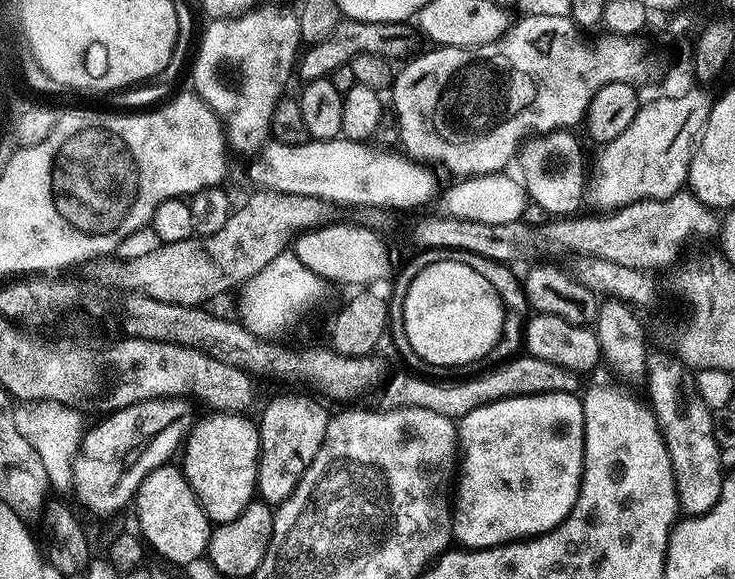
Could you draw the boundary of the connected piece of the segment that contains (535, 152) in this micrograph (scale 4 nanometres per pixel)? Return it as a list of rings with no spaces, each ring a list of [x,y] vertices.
[[[568,130],[547,132],[544,136],[529,139],[518,152],[519,175],[527,199],[542,206],[542,210],[546,210],[552,218],[575,217],[581,211],[580,203],[584,200],[584,160],[580,144],[572,135]]]

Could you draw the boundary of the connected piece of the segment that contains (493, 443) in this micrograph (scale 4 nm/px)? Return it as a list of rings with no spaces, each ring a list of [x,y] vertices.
[[[551,392],[537,396],[506,398],[498,402],[490,402],[486,406],[478,406],[478,410],[470,410],[470,414],[466,414],[458,421],[458,456],[460,477],[454,484],[454,519],[452,521],[452,534],[457,545],[465,548],[493,548],[499,544],[510,544],[514,540],[540,536],[544,532],[549,532],[551,528],[557,528],[570,514],[578,498],[584,473],[584,401],[579,395],[570,392]]]

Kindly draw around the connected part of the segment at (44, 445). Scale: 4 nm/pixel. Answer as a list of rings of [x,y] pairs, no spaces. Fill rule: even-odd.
[[[27,400],[19,401],[13,407],[14,426],[18,434],[26,438],[26,442],[34,448],[39,461],[45,467],[49,485],[53,488],[71,489],[72,468],[75,456],[80,450],[83,440],[85,424],[82,418],[71,405],[66,405],[53,400]]]

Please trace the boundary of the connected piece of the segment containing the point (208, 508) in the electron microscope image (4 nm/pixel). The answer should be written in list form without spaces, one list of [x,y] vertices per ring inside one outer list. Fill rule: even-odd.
[[[213,411],[189,431],[182,445],[184,477],[190,482],[202,510],[213,525],[234,522],[248,504],[253,503],[256,475],[260,469],[260,430],[244,414]]]

